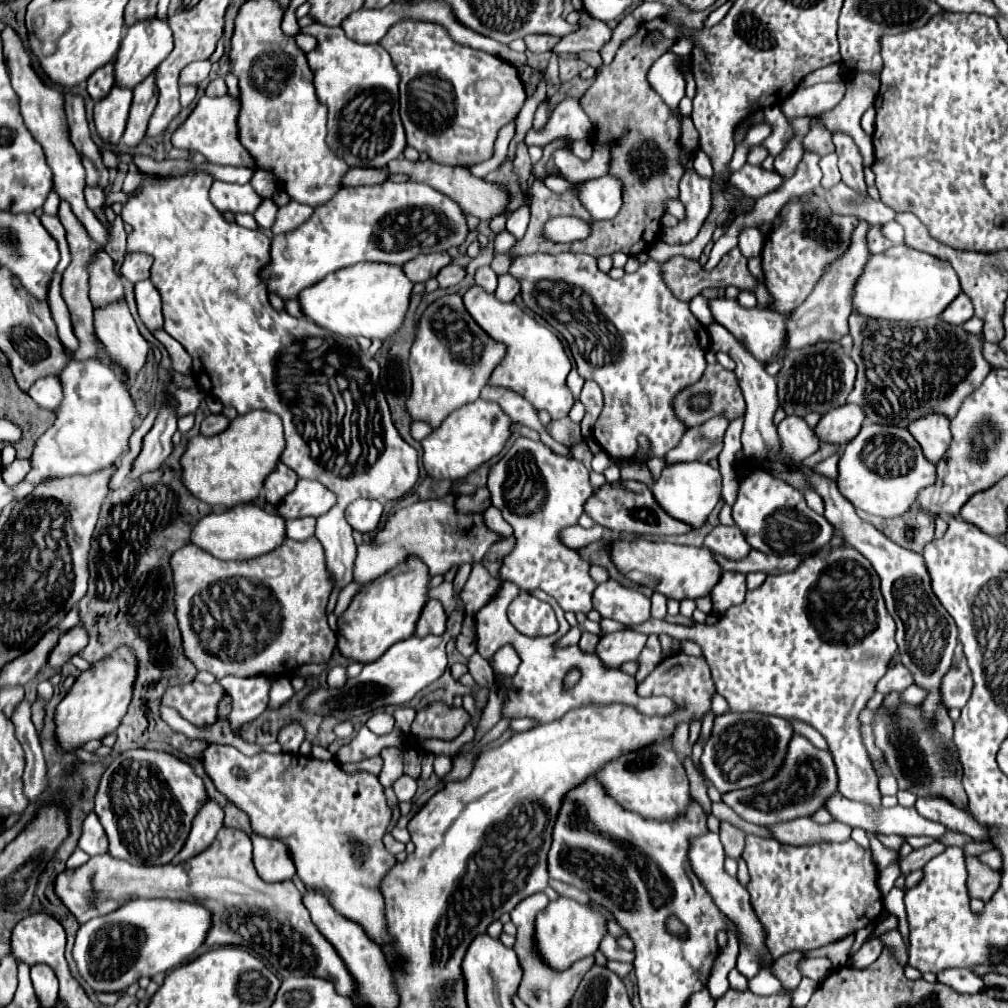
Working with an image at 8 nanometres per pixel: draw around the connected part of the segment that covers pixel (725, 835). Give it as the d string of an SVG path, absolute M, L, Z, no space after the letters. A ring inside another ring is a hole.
M723 821L723 823L721 823L721 831L719 831L719 835L721 835L721 841L723 841L723 845L725 845L725 853L727 853L729 857L739 859L739 855L741 855L741 851L743 851L745 833L739 831L737 827L733 827L731 823Z

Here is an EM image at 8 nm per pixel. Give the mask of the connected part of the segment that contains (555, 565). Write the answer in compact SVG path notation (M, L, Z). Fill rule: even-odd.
M519 437L507 455L491 467L487 487L493 505L503 511L503 517L513 527L517 539L515 551L503 561L501 579L511 579L521 593L543 589L563 611L587 613L595 589L595 583L589 577L591 565L557 539L557 533L563 527L577 523L583 513L583 503L593 493L587 467L575 459L557 455L543 441Z

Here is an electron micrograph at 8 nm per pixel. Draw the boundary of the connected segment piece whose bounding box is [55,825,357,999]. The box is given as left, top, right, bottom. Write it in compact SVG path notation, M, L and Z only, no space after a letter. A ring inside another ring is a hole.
M223 825L219 829L215 841L205 851L201 851L193 859L189 859L185 863L177 863L177 865L167 863L167 865L151 865L149 867L149 865L131 865L123 859L113 859L113 857L101 857L97 861L95 861L95 857L91 857L85 865L81 865L77 869L65 869L63 873L59 873L57 881L55 881L55 889L57 889L57 895L61 897L61 901L67 905L67 909L77 917L79 925L87 923L93 917L103 917L111 911L117 911L127 901L135 901L135 899L167 897L167 899L195 901L195 903L203 905L213 915L213 925L205 937L205 947L217 947L217 945L243 947L245 951L265 959L269 963L269 967L273 967L273 971L279 977L287 977L287 975L321 977L321 979L331 981L335 985L337 993L343 997L353 999L353 995L357 993L357 983L355 983L353 975L349 973L347 965L343 963L343 959L339 957L335 947L313 925L313 921L301 901L301 893L293 885L293 881L287 879L287 881L279 881L279 883L267 883L257 875L251 855L249 855L249 835L241 829ZM293 945L303 945L303 947L299 951L293 951Z

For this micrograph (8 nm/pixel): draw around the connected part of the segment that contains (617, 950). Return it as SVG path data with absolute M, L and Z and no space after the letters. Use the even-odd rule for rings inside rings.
M609 934L602 939L599 950L606 956L607 960L632 963L635 958L633 952L621 948L617 943L616 938Z

